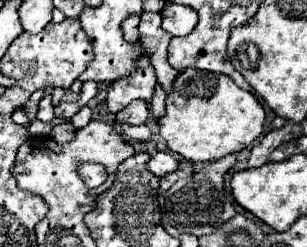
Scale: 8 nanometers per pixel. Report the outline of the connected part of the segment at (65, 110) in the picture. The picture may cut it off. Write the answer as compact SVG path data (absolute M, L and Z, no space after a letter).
M61 102L55 106L55 116L57 118L65 118L71 120L71 116L75 116L79 112L79 104L77 102Z

